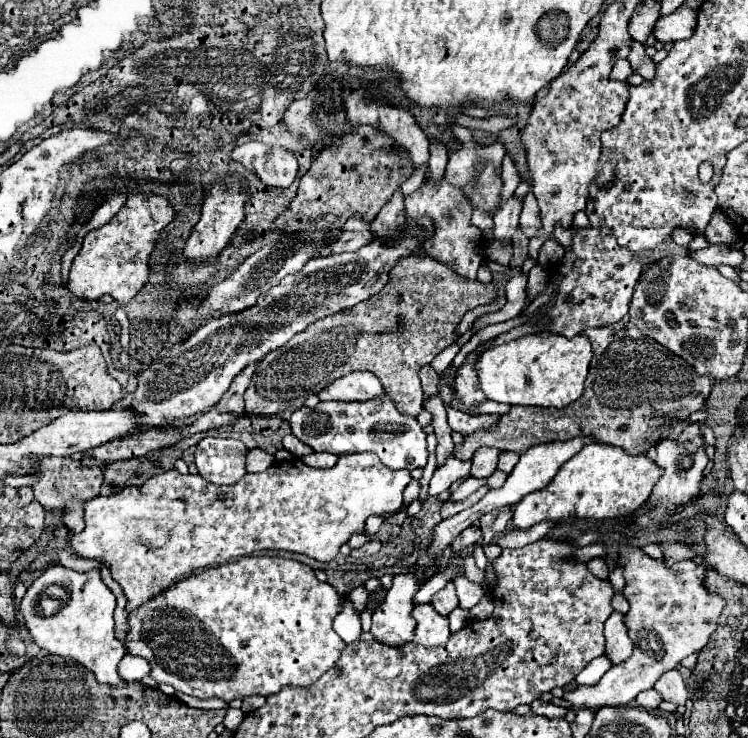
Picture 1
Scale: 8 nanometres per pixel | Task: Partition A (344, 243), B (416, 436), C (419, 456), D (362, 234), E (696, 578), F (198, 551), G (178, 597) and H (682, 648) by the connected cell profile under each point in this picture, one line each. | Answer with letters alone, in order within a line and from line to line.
A D
B C
E H
F
G

